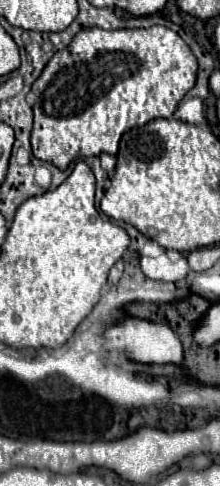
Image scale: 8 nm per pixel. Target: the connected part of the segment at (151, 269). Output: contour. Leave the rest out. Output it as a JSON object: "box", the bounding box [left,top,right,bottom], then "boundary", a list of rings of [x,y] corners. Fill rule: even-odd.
{"box":[140,252,188,282],"boundary":[[[162,252],[160,256],[156,258],[148,258],[148,256],[142,256],[140,258],[140,266],[142,266],[142,272],[152,278],[152,280],[162,280],[162,282],[176,282],[176,280],[182,280],[186,274],[188,274],[188,262],[186,258],[180,258],[176,262],[172,262],[166,252]]]}

